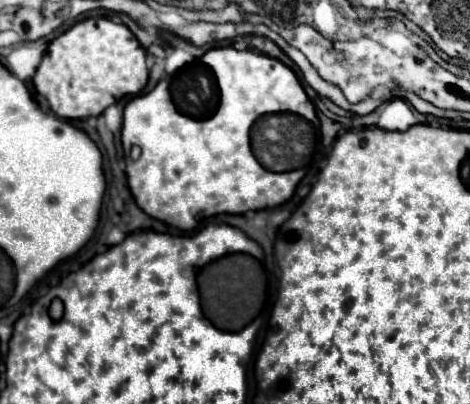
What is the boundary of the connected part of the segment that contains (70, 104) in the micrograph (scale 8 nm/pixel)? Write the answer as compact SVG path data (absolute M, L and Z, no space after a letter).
M86 18L48 44L32 82L56 116L74 120L100 116L126 94L138 94L146 86L146 50L128 26L106 18Z

